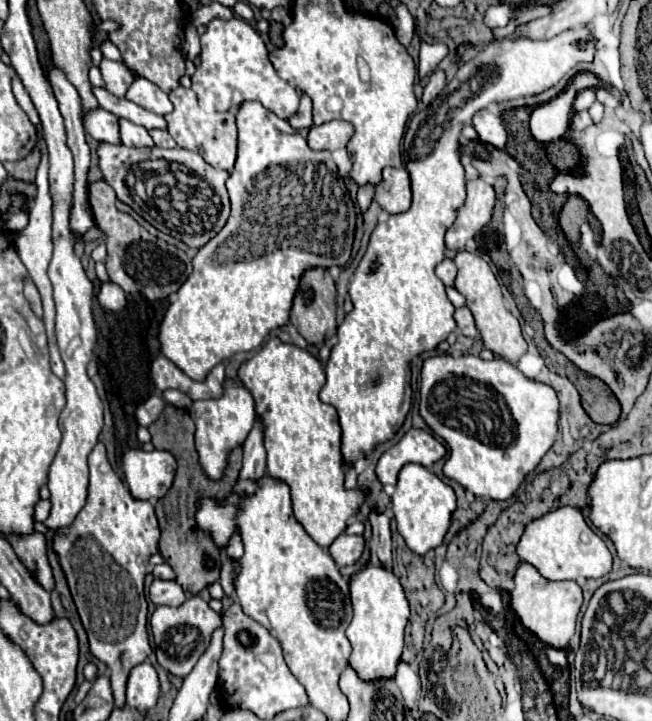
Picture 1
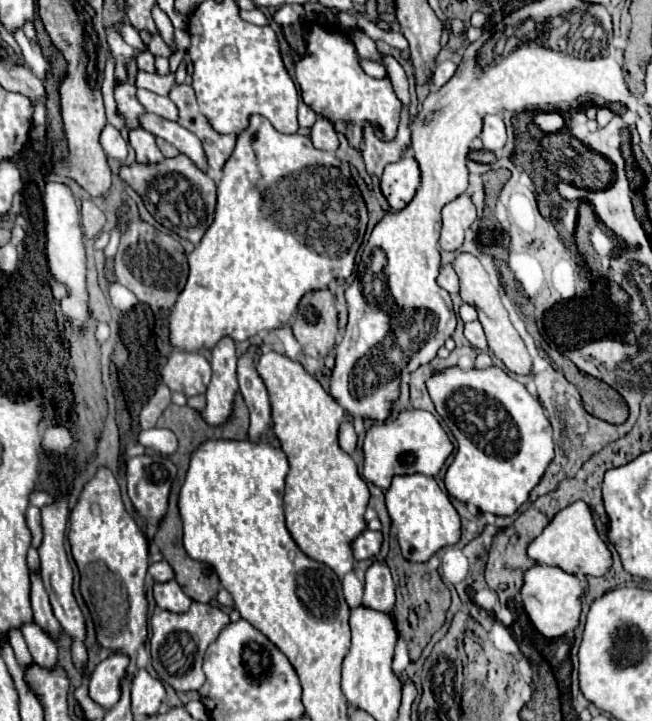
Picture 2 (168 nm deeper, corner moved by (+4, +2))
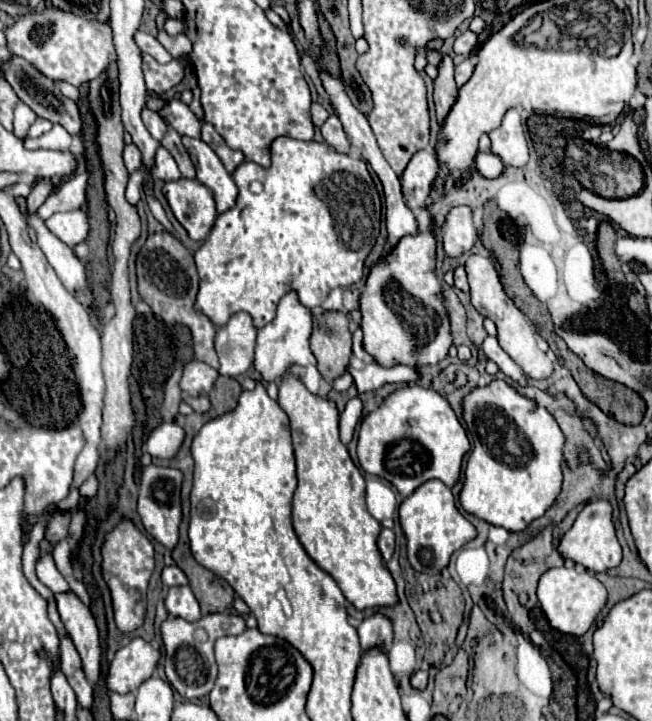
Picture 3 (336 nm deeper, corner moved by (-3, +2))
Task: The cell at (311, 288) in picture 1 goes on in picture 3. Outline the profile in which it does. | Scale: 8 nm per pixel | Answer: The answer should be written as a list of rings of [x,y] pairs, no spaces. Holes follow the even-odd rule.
[[[327,311],[313,323],[311,351],[317,359],[319,373],[333,381],[347,371],[351,357],[351,331],[345,313]]]

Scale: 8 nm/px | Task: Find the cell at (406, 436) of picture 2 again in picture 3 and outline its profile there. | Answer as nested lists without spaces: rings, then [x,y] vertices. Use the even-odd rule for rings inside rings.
[[[405,385],[391,391],[377,409],[363,417],[357,439],[357,457],[361,469],[387,479],[403,497],[409,497],[419,485],[431,479],[439,479],[447,487],[453,487],[459,481],[463,457],[471,447],[467,431],[451,409],[447,397],[421,385]],[[399,441],[417,441],[423,445],[425,453],[407,451],[397,455],[393,453],[393,447]]]

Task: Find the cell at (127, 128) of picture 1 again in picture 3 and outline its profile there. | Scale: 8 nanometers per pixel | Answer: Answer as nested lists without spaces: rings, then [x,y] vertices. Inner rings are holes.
[[[161,147],[155,155],[155,169],[153,169],[153,175],[161,181],[177,181],[181,179],[181,173],[179,173],[179,167],[175,163],[175,159],[171,157],[171,153]]]

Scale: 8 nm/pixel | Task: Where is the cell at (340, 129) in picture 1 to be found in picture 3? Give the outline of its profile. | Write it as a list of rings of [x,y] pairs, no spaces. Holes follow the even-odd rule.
[[[331,115],[327,121],[325,121],[325,125],[321,127],[321,133],[323,133],[323,137],[325,137],[325,141],[335,149],[335,151],[339,151],[339,153],[349,153],[349,139],[347,139],[347,135],[345,135],[345,131],[343,131],[343,127],[341,127],[341,121],[339,121],[339,117],[337,115]]]

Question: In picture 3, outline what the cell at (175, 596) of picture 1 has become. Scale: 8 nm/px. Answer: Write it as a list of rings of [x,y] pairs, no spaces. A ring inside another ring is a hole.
[[[189,585],[171,587],[167,593],[167,599],[165,599],[165,607],[171,617],[183,617],[185,621],[191,621],[191,623],[199,621],[199,617],[201,617],[199,603]]]

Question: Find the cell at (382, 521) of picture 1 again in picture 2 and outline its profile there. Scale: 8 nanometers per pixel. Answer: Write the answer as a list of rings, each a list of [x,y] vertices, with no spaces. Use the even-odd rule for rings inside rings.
[[[374,559],[366,571],[366,591],[362,603],[388,613],[394,609],[394,581],[384,559]]]

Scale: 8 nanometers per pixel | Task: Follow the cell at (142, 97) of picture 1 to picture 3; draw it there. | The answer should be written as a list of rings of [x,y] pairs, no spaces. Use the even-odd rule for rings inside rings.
[[[171,99],[169,105],[161,109],[161,117],[165,117],[179,135],[201,139],[201,123],[191,113],[189,105],[185,105],[183,101]]]

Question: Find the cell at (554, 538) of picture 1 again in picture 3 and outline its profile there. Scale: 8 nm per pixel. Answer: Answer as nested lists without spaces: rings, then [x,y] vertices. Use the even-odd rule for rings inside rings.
[[[597,499],[593,503],[587,503],[581,509],[579,517],[575,519],[575,525],[563,535],[559,551],[565,559],[571,559],[589,571],[595,571],[595,573],[605,573],[607,569],[617,567],[621,561],[621,545],[617,541],[615,527],[613,527],[611,503],[605,499]]]

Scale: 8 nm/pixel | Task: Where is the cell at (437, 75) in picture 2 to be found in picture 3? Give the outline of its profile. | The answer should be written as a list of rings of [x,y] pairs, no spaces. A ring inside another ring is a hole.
[[[465,59],[463,63],[459,63],[459,65],[455,67],[455,81],[457,81],[459,87],[463,87],[463,85],[471,79],[473,69],[475,69],[475,63],[473,63],[471,59]]]

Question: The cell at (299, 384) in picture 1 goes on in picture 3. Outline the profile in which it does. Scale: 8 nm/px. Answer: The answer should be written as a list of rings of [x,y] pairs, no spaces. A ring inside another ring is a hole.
[[[291,375],[279,385],[277,401],[281,409],[287,413],[291,425],[294,456],[297,461],[297,479],[299,479],[292,501],[292,524],[303,549],[325,573],[329,573],[339,583],[345,599],[353,603],[355,609],[363,611],[363,609],[379,609],[379,607],[395,605],[399,601],[397,587],[377,547],[381,523],[369,515],[365,505],[365,479],[355,467],[355,463],[351,461],[347,447],[339,441],[339,413],[335,409],[335,403],[311,395],[305,389],[305,385]]]

